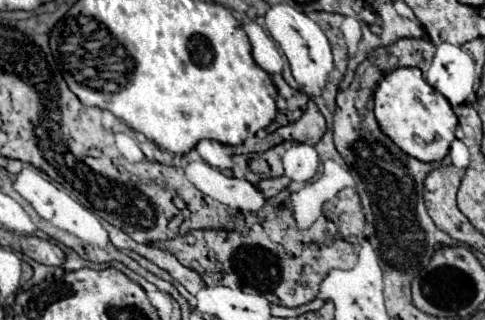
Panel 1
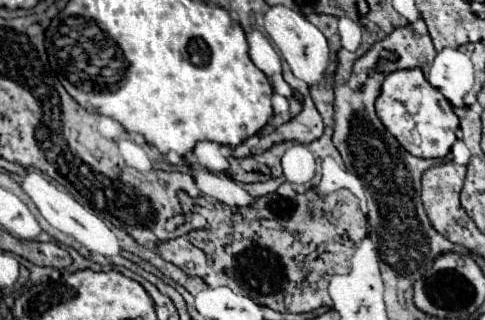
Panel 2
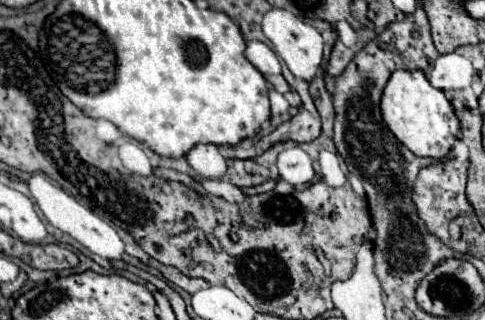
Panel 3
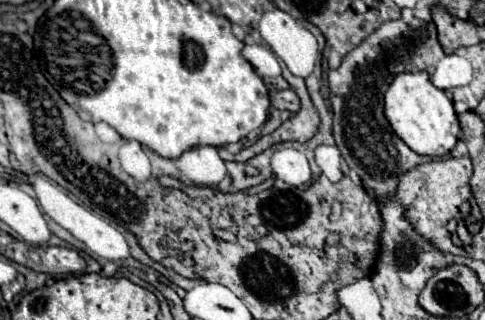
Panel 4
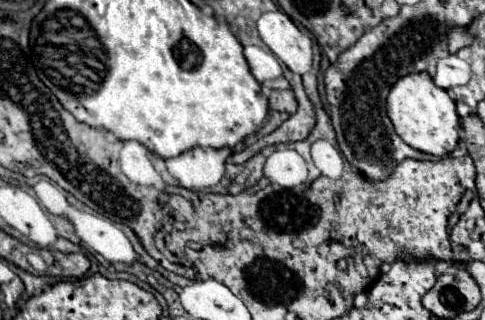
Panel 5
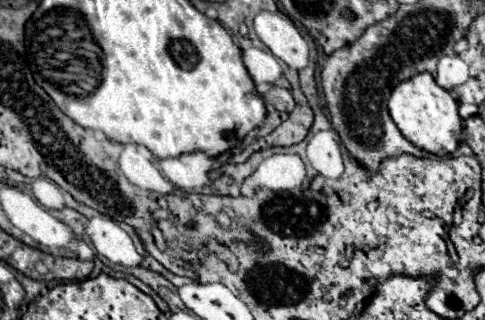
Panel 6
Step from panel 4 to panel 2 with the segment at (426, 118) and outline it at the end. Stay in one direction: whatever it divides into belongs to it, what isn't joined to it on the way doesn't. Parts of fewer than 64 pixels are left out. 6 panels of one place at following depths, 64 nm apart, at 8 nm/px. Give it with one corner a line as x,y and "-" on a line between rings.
420,68
390,72
376,100
376,112
388,132
418,158
444,158
456,140
458,116
444,94
428,84

